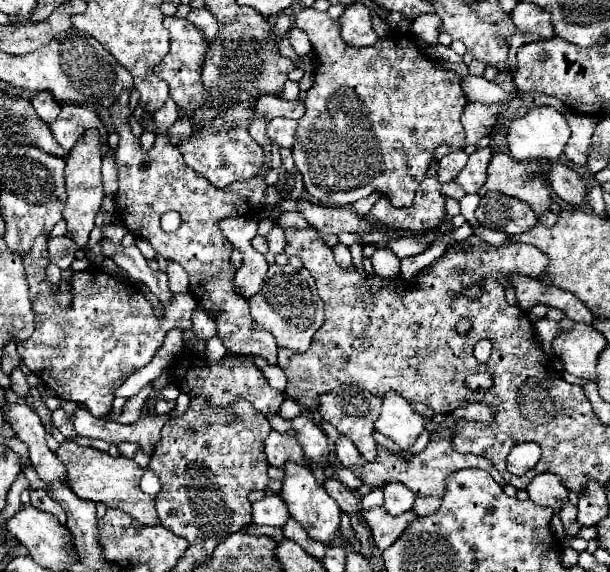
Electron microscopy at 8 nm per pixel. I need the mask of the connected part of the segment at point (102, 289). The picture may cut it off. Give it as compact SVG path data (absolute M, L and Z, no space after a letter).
M38 235L32 249L24 253L22 259L28 273L30 301L36 311L36 329L30 339L16 343L18 353L24 365L36 373L48 389L64 401L84 405L96 419L110 413L114 389L120 387L136 369L152 361L170 329L190 329L192 325L190 317L196 299L190 293L174 293L172 301L162 305L162 317L156 317L152 303L136 285L118 279L112 283L110 275L88 271L72 273L68 281L72 293L68 309L48 311L48 237Z

